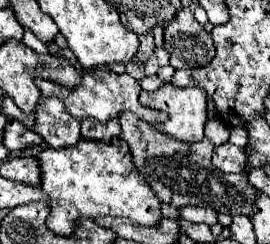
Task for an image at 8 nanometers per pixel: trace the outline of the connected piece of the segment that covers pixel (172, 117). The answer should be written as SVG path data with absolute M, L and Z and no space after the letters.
M166 82L154 92L140 92L140 104L144 108L156 108L168 114L168 120L162 124L152 124L154 130L176 138L180 142L200 142L204 138L204 124L206 124L206 92L202 88L176 88L174 84Z

